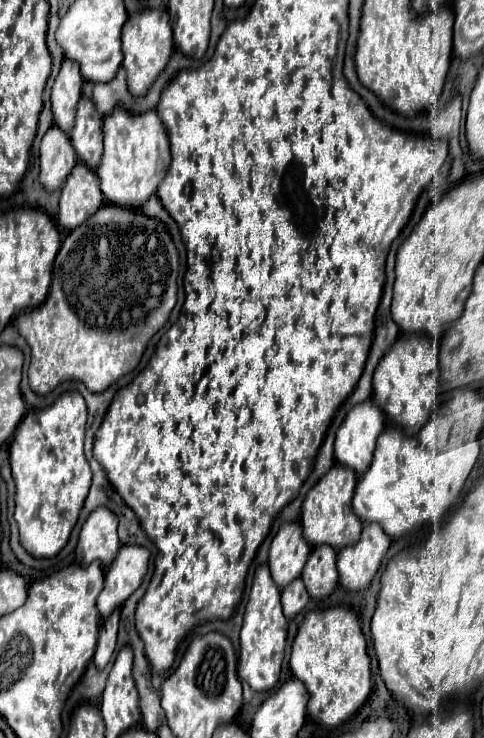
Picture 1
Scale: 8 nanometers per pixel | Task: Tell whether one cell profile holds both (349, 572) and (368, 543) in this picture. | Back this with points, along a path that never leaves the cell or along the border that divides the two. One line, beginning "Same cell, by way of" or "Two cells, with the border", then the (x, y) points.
Same cell, by way of (353, 575)

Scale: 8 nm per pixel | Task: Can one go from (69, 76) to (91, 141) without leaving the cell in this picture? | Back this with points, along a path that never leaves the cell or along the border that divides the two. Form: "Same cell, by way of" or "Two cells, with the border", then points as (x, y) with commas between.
Two cells, with the border (69, 134), (69, 132), (72, 132), (73, 126), (75, 125), (77, 104), (79, 104), (79, 100), (83, 97)

